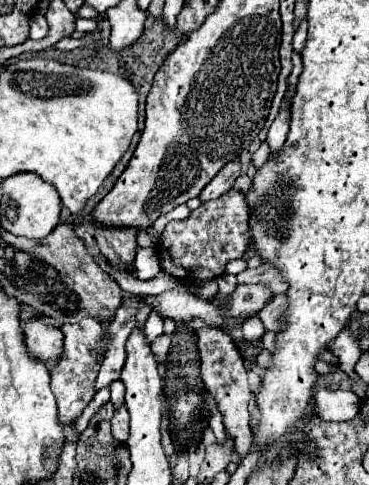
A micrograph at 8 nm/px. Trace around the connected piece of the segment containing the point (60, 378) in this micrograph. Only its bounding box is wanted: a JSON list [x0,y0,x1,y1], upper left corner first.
[50,317,104,425]

